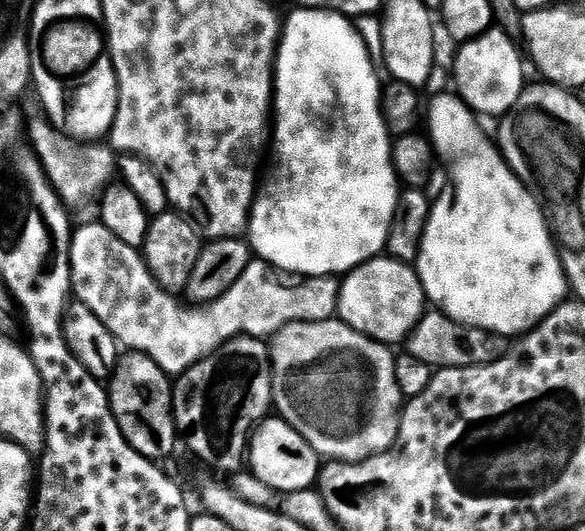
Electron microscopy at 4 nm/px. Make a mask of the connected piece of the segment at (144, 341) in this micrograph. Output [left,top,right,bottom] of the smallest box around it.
[69,224,341,376]

